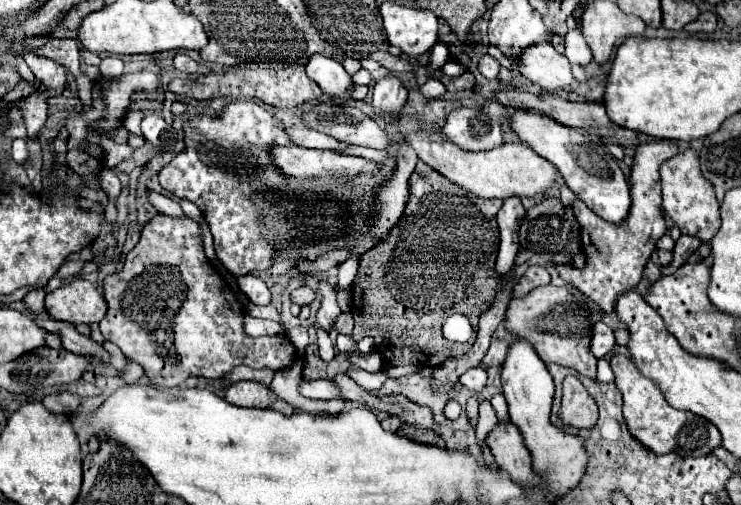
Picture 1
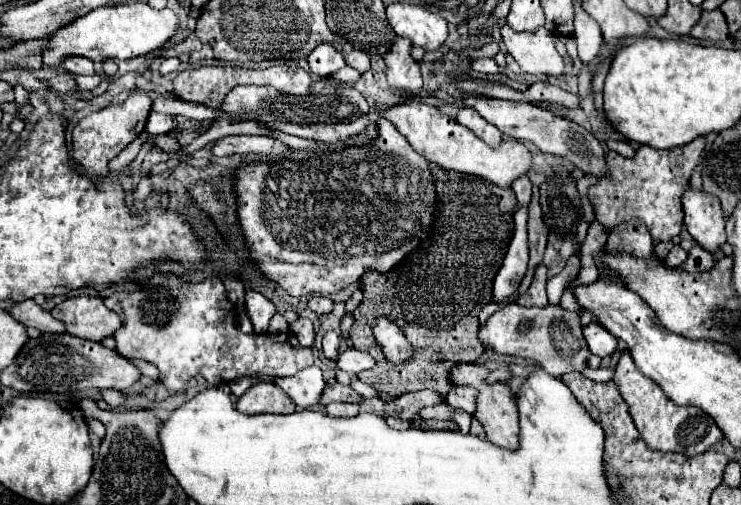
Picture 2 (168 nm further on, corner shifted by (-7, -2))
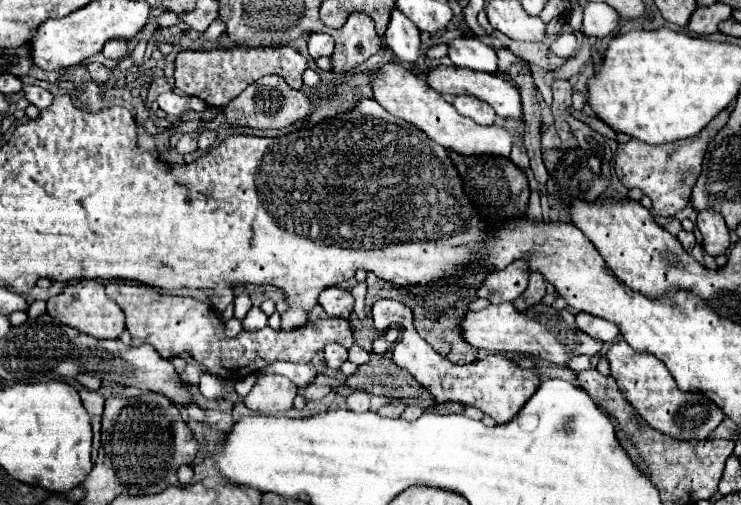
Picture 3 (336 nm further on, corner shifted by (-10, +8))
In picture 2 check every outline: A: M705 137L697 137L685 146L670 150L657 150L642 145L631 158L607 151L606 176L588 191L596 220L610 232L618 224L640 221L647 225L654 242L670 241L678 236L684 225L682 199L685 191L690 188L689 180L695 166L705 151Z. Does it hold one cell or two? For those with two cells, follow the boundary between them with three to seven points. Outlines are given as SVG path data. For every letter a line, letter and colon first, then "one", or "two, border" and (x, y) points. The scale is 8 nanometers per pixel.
A: one

